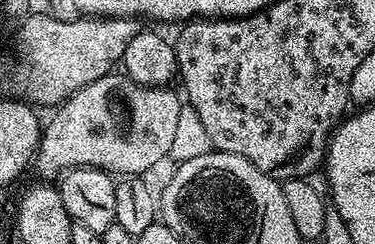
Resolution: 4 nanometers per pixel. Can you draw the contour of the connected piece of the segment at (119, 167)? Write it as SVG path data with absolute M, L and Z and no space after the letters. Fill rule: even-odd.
M107 75L99 81L80 87L80 91L76 91L51 112L54 114L51 115L50 122L42 125L42 138L38 140L36 169L38 165L38 173L42 176L39 178L54 179L50 177L57 178L63 171L81 168L102 169L111 175L146 175L153 165L160 164L163 158L169 156L176 122L184 104L183 98L179 94L178 98L170 87L138 85L129 79L122 84L113 77ZM114 105L122 105L122 113L126 116L126 133L121 129Z

